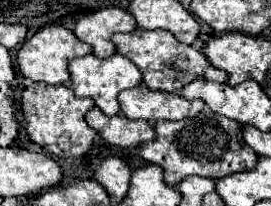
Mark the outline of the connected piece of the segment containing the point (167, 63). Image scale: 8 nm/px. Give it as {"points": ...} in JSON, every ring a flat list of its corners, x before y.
{"points":[[134,30,128,34,114,34,114,44,118,54,130,58,142,72,144,76,144,84,150,90,162,90,162,92,170,92,170,94,180,94,184,86,188,86,190,82,198,80,198,78,206,78,206,80,214,80,214,82,226,82,228,78,226,72,222,72,220,68,214,68,210,64,210,60,206,56,202,56,200,50,196,50,190,44,182,44,176,36,172,36,172,32,168,30]]}

